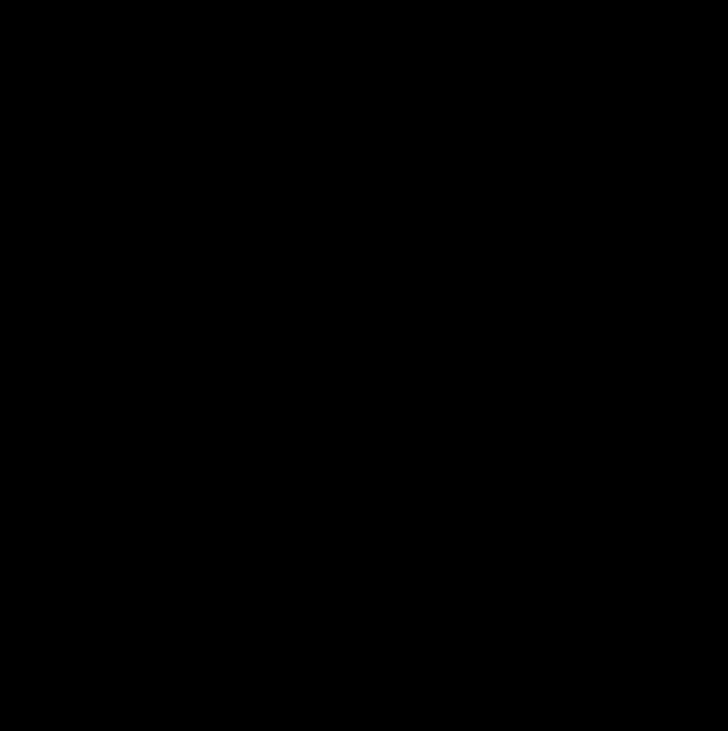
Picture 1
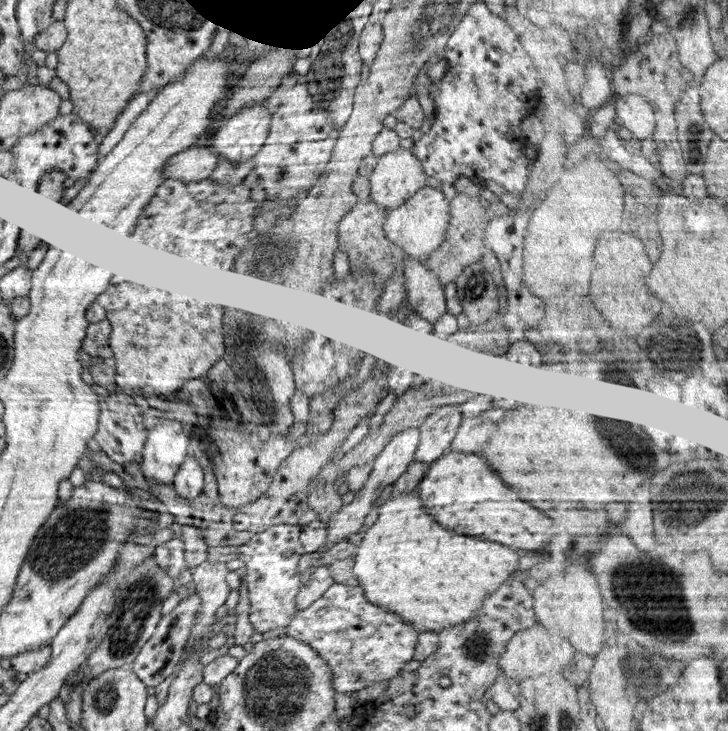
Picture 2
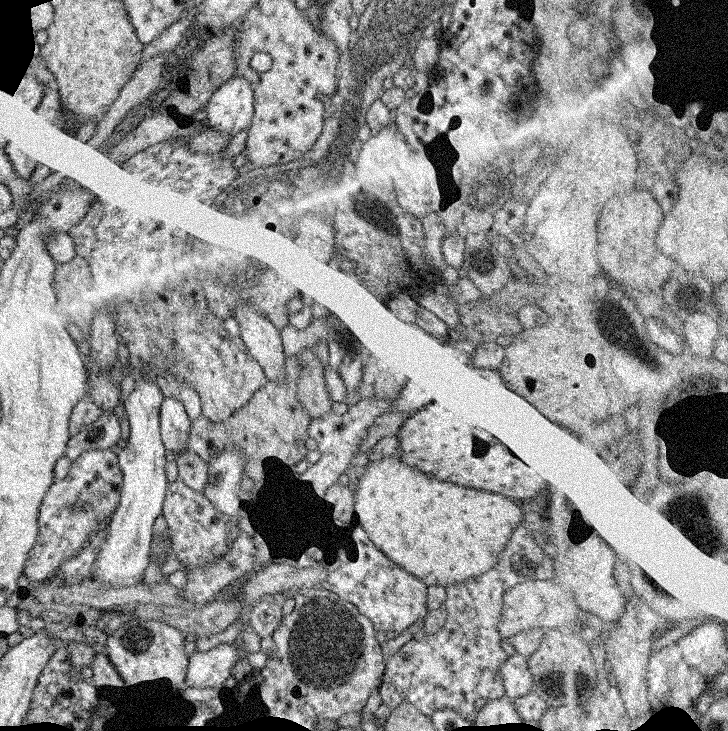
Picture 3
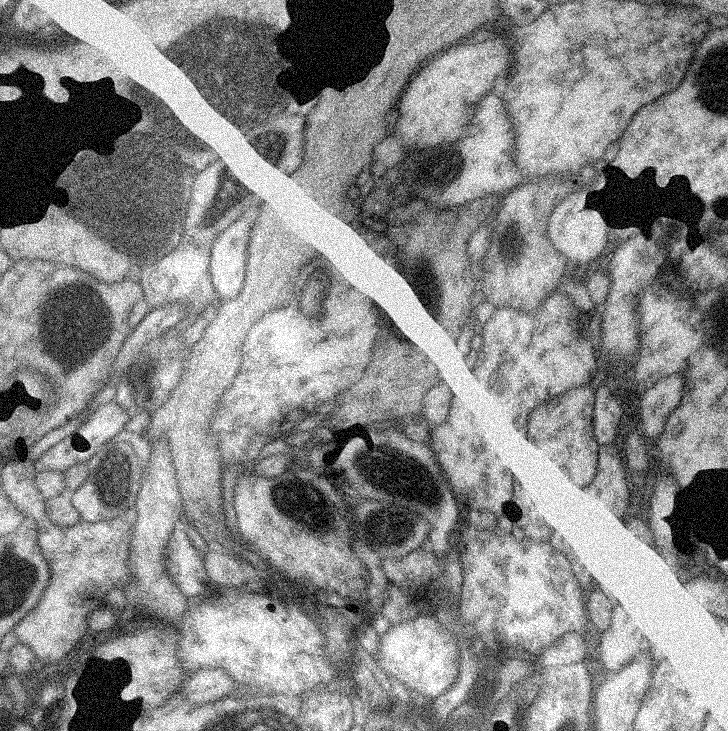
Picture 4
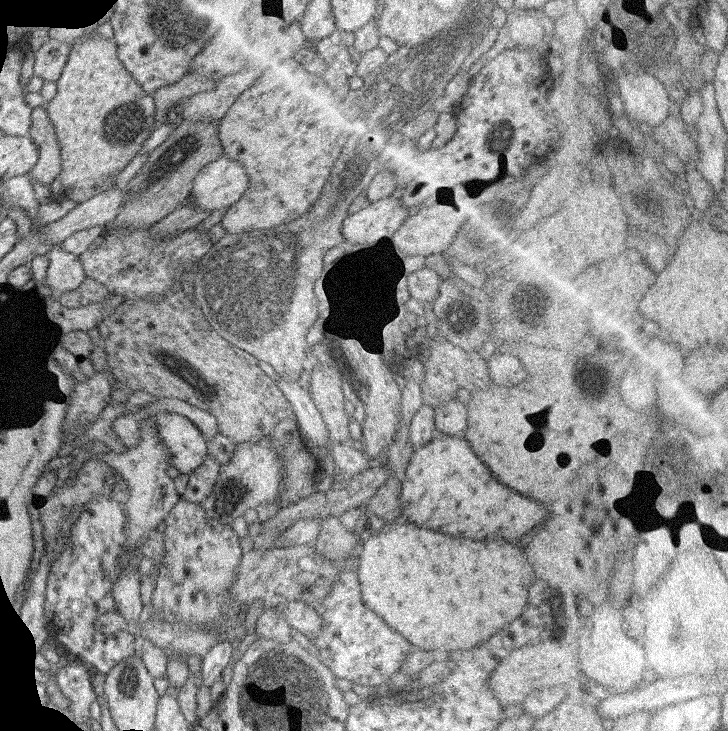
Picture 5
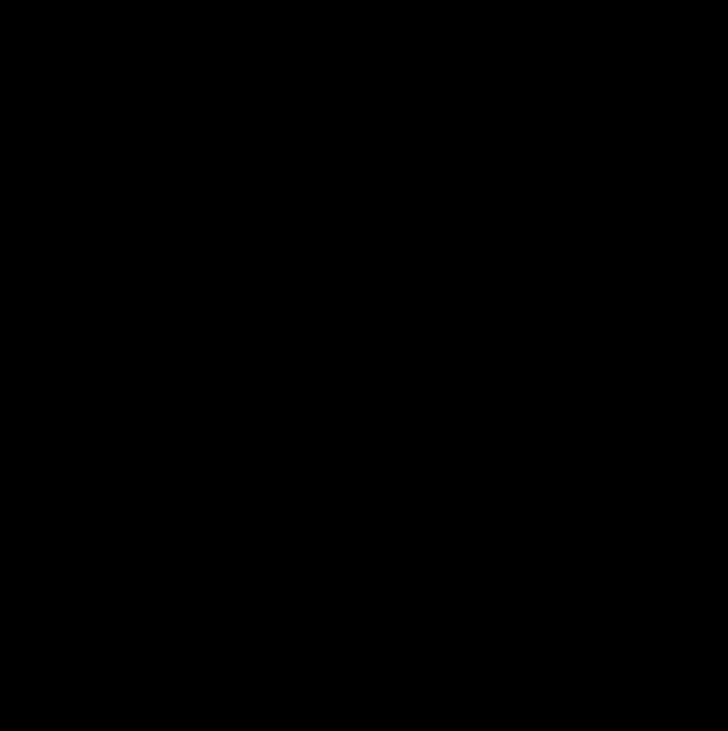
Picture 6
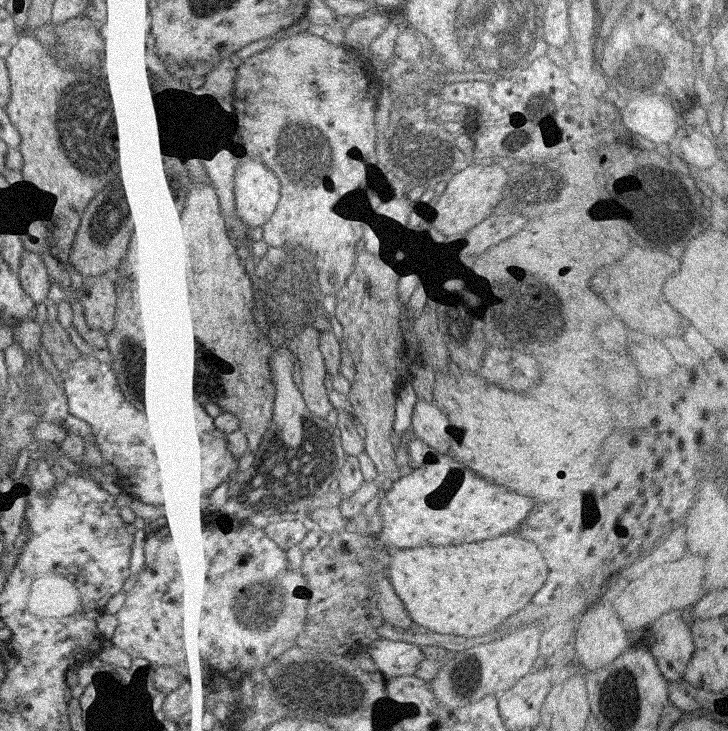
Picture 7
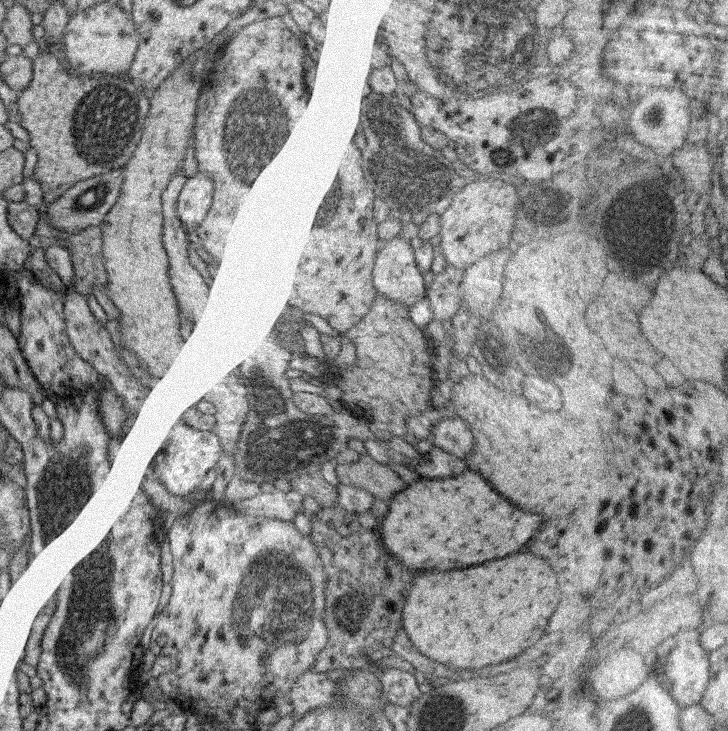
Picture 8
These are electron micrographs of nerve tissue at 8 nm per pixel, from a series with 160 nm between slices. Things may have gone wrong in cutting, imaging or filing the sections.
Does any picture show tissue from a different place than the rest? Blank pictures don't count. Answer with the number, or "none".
4

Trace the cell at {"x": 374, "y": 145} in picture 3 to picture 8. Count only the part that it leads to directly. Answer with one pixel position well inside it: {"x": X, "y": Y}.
{"x": 395, "y": 273}

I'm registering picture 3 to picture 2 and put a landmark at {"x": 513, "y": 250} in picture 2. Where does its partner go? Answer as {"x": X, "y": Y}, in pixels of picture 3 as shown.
{"x": 522, "y": 219}

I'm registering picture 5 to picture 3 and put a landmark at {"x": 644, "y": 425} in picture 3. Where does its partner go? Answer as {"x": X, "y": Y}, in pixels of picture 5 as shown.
{"x": 618, "y": 483}

